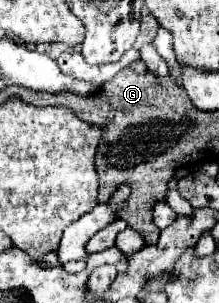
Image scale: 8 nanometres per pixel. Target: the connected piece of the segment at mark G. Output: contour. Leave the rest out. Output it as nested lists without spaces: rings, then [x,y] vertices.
[[[126,67],[110,83],[106,83],[106,87],[88,97],[70,91],[62,91],[62,95],[40,93],[26,87],[20,87],[20,97],[28,103],[66,105],[78,117],[86,117],[88,123],[108,127],[108,133],[102,137],[102,147],[96,155],[100,175],[98,203],[108,203],[112,191],[116,191],[122,183],[130,183],[132,195],[126,203],[126,211],[122,211],[120,217],[130,221],[130,227],[138,229],[148,245],[158,243],[160,229],[154,223],[154,205],[158,201],[166,203],[168,183],[178,165],[198,161],[198,107],[192,105],[190,97],[184,93],[184,87],[180,87],[170,73],[136,73]]]

